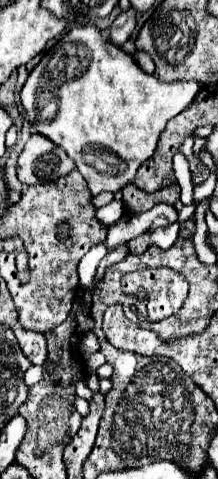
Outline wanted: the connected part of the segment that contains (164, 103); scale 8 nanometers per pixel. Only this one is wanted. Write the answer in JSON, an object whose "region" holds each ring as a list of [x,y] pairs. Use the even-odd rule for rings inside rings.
{"region":[[[78,25],[70,29],[52,49],[48,49],[42,61],[32,69],[20,91],[20,105],[24,107],[30,125],[68,153],[80,175],[88,181],[92,195],[98,195],[102,191],[116,193],[134,179],[138,167],[154,155],[166,123],[188,109],[200,89],[202,85],[198,81],[158,81],[156,77],[144,73],[130,53],[114,47],[100,29],[94,25]],[[98,149],[120,157],[120,163],[106,163],[104,159],[98,159]]]}

